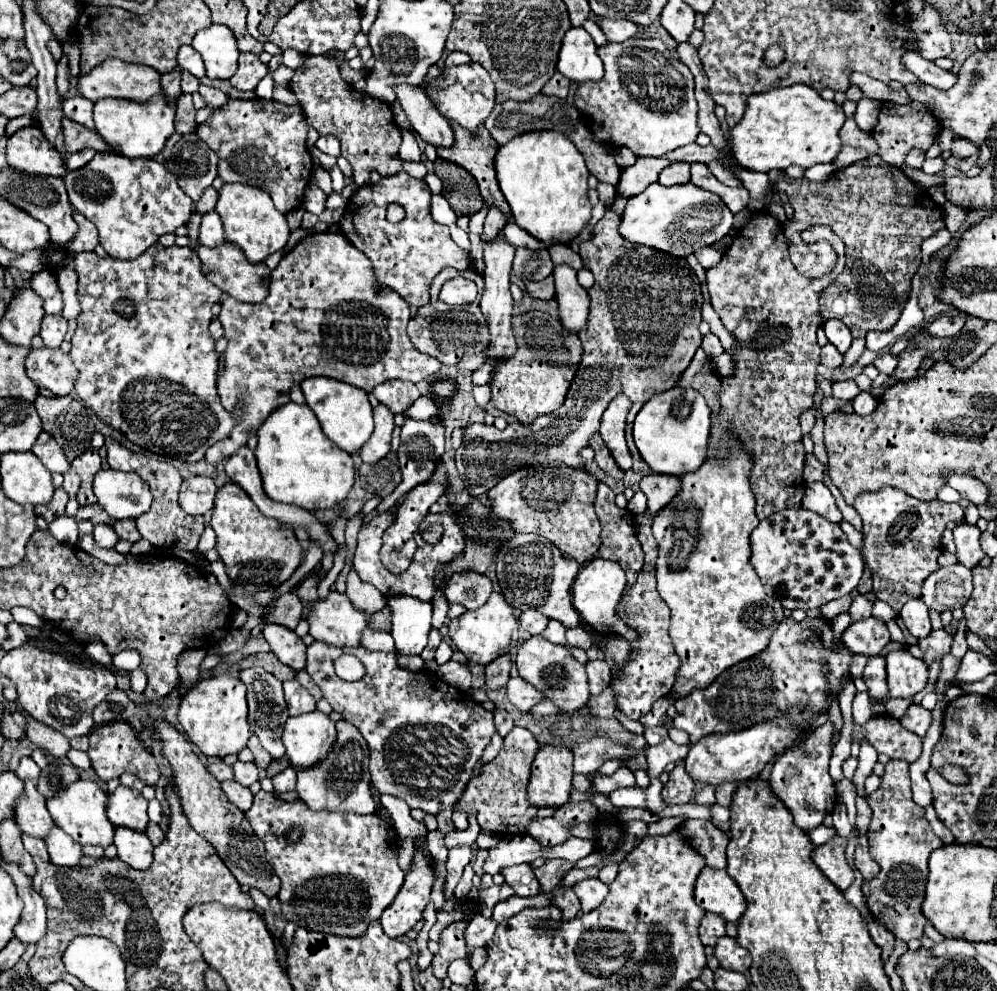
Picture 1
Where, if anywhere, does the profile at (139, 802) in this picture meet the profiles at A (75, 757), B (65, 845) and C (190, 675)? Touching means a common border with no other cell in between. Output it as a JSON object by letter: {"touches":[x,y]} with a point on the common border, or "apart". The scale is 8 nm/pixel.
{"A":"apart","B":"apart","C":"apart"}

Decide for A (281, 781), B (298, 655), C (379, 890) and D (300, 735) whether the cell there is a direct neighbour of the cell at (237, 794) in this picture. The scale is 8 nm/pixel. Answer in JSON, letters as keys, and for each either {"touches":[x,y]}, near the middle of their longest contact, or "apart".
{"A":"apart","B":"apart","C":{"touches":[251,804]},"D":"apart"}

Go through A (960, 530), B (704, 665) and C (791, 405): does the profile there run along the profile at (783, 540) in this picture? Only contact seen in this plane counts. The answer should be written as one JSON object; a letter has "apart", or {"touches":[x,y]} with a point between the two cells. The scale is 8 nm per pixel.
{"A":"apart","B":{"touches":[756,571]},"C":{"touches":[780,510]}}

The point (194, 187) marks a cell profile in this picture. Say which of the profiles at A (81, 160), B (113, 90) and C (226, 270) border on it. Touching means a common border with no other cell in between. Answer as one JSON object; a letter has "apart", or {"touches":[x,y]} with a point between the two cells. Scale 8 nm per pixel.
{"A":"apart","B":"apart","C":"apart"}

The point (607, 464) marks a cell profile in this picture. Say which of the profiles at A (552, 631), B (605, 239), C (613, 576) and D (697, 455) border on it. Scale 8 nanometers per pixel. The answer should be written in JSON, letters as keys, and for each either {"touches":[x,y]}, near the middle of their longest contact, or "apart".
{"A":"apart","B":{"touches":[591,437]},"C":"apart","D":"apart"}

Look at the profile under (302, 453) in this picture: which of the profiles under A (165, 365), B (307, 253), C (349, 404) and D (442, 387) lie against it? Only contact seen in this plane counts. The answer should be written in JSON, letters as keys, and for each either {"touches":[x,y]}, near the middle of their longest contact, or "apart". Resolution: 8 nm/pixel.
{"A":"apart","B":{"touches":[270,413]},"C":{"touches":[324,432]},"D":"apart"}

